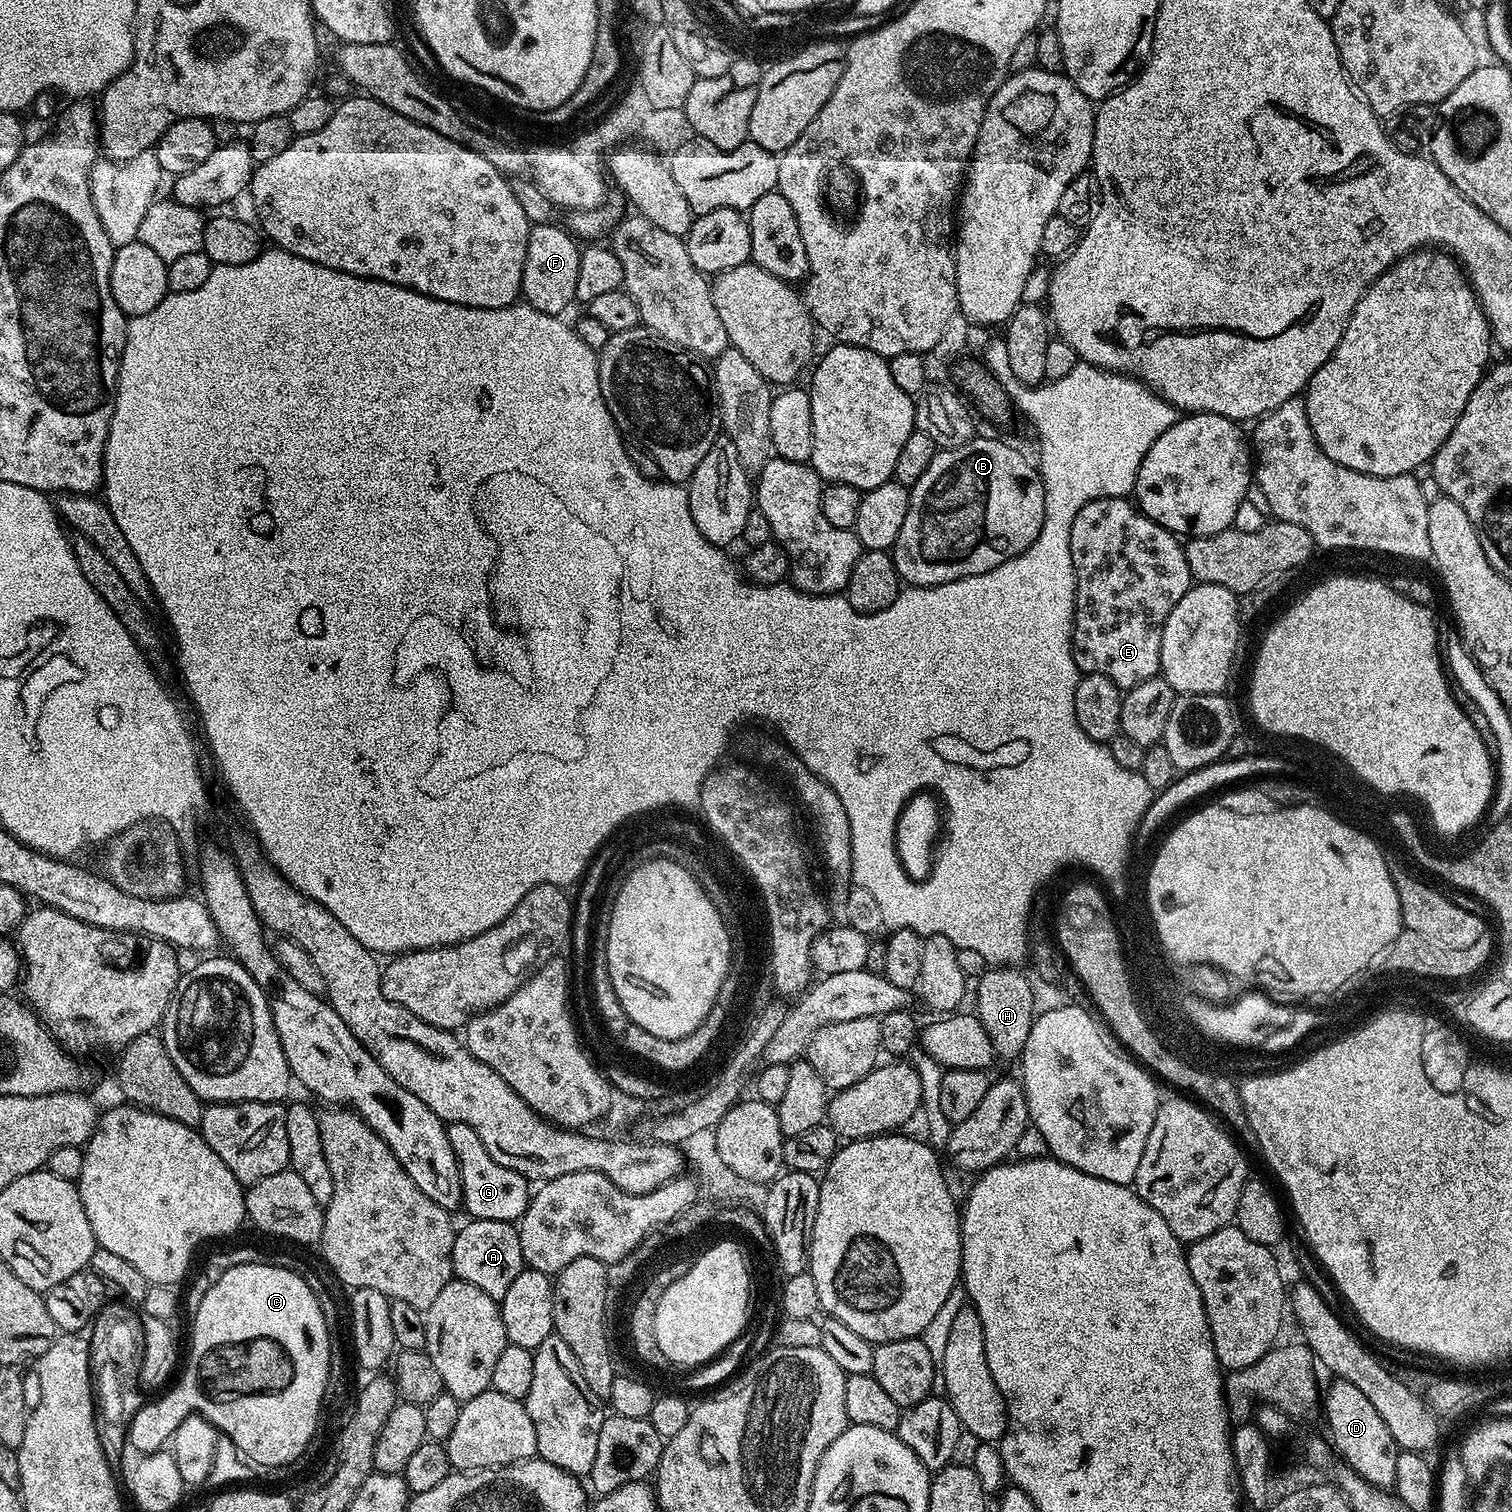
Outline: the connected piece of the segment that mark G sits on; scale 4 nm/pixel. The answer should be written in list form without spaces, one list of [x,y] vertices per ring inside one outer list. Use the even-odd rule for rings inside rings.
[[[448,1124],[447,1129],[450,1146],[454,1146],[454,1154],[458,1158],[458,1166],[460,1167],[462,1190],[464,1191],[463,1211],[468,1211],[467,1215],[473,1220],[519,1221],[530,1199],[530,1182],[528,1179],[506,1166],[498,1166],[498,1162],[494,1162],[494,1158],[490,1158],[486,1146],[482,1146],[482,1138],[478,1138],[478,1134],[474,1134],[474,1130],[470,1126],[465,1124]]]

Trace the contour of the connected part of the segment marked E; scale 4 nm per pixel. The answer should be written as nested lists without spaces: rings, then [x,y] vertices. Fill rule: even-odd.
[[[1103,496],[1101,500],[1090,500],[1084,503],[1082,510],[1074,514],[1074,526],[1070,526],[1070,558],[1072,572],[1076,576],[1076,609],[1072,619],[1072,653],[1076,667],[1084,674],[1102,674],[1114,682],[1122,690],[1138,686],[1138,682],[1146,682],[1150,678],[1161,675],[1160,659],[1162,658],[1162,634],[1174,606],[1182,602],[1182,598],[1190,591],[1194,583],[1190,574],[1190,566],[1186,562],[1184,544],[1173,533],[1156,524],[1149,516],[1145,516],[1131,499],[1122,496]]]

